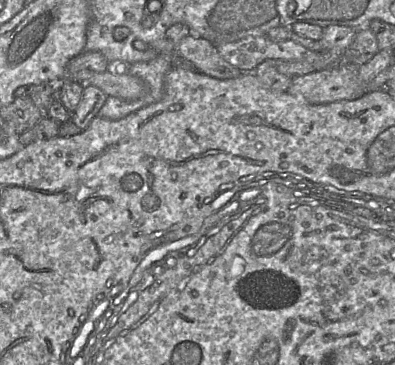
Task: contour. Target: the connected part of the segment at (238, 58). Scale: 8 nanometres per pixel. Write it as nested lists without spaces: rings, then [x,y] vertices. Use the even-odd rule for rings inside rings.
[[[267,35],[246,37],[215,46],[225,61],[244,73],[253,72],[265,60],[301,60],[308,54],[316,53],[292,39],[273,42]]]

